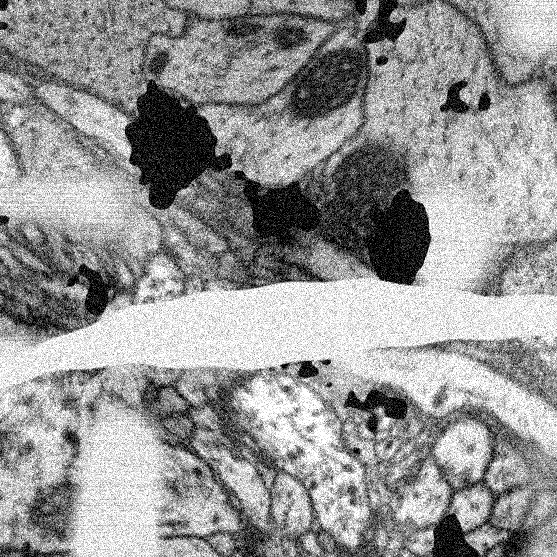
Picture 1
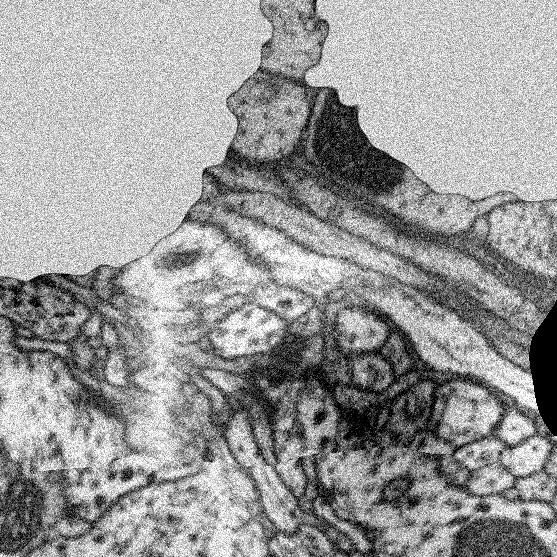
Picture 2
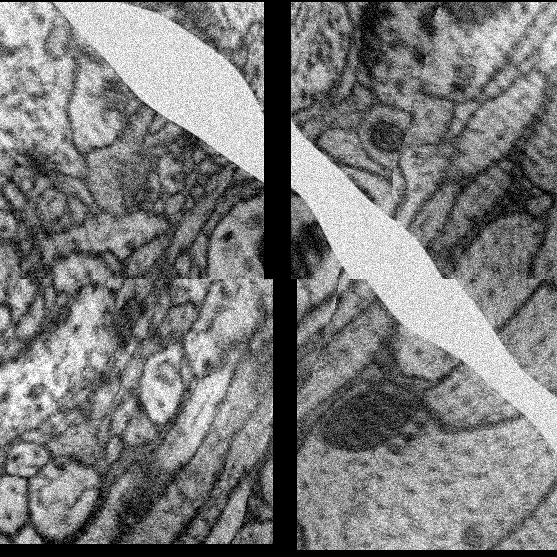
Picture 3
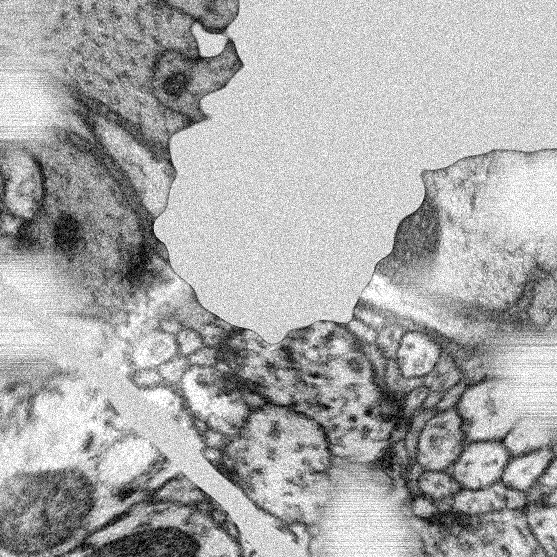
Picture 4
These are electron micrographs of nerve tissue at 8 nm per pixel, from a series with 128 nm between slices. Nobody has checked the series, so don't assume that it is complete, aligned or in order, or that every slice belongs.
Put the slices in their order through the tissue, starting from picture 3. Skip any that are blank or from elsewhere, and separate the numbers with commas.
3, 2, 1, 4

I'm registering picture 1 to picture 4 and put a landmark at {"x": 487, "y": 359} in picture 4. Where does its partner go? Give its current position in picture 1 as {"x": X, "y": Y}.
{"x": 443, "y": 405}

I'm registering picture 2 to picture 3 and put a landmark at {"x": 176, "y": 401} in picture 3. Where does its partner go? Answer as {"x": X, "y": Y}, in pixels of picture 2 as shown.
{"x": 370, "y": 311}

